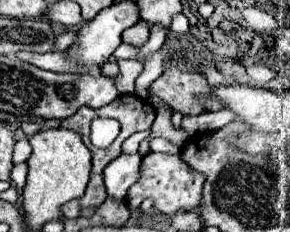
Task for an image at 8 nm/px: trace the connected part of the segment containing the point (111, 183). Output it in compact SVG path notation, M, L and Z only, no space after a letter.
M121 154L105 168L105 174L107 174L105 186L107 186L109 196L119 198L119 200L123 200L127 196L127 190L139 178L141 160L143 160L143 156L139 156L139 154Z

